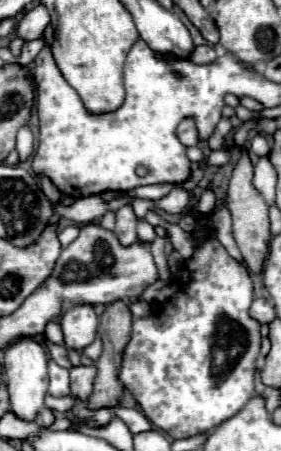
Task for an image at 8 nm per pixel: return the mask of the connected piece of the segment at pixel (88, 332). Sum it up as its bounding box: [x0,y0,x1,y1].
[59,305,99,353]

